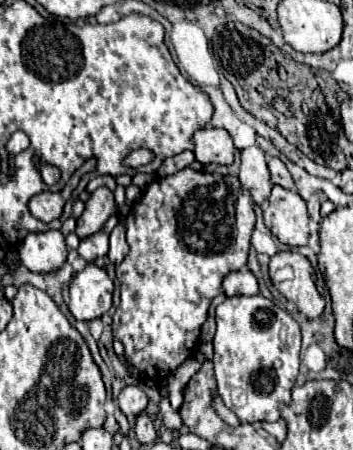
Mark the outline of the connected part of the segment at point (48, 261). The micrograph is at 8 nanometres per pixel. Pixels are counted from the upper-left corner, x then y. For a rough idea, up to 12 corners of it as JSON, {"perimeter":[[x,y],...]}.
{"perimeter":[[59,230],[27,236],[19,258],[33,274],[51,274],[65,264]]}

